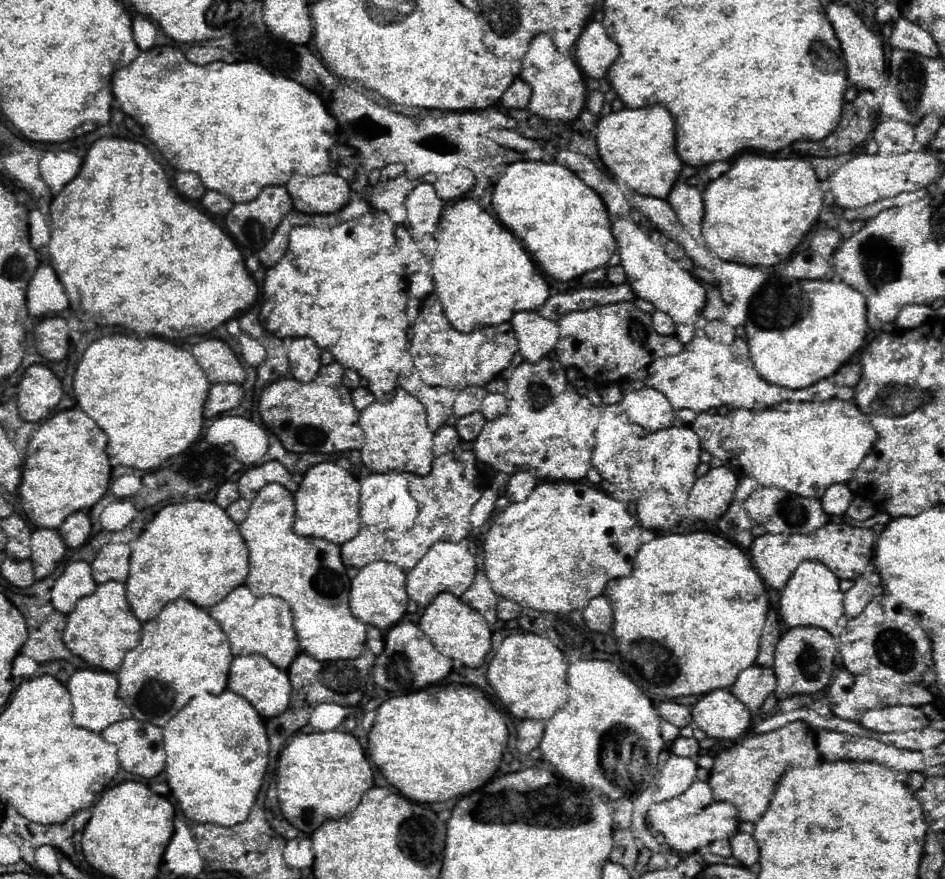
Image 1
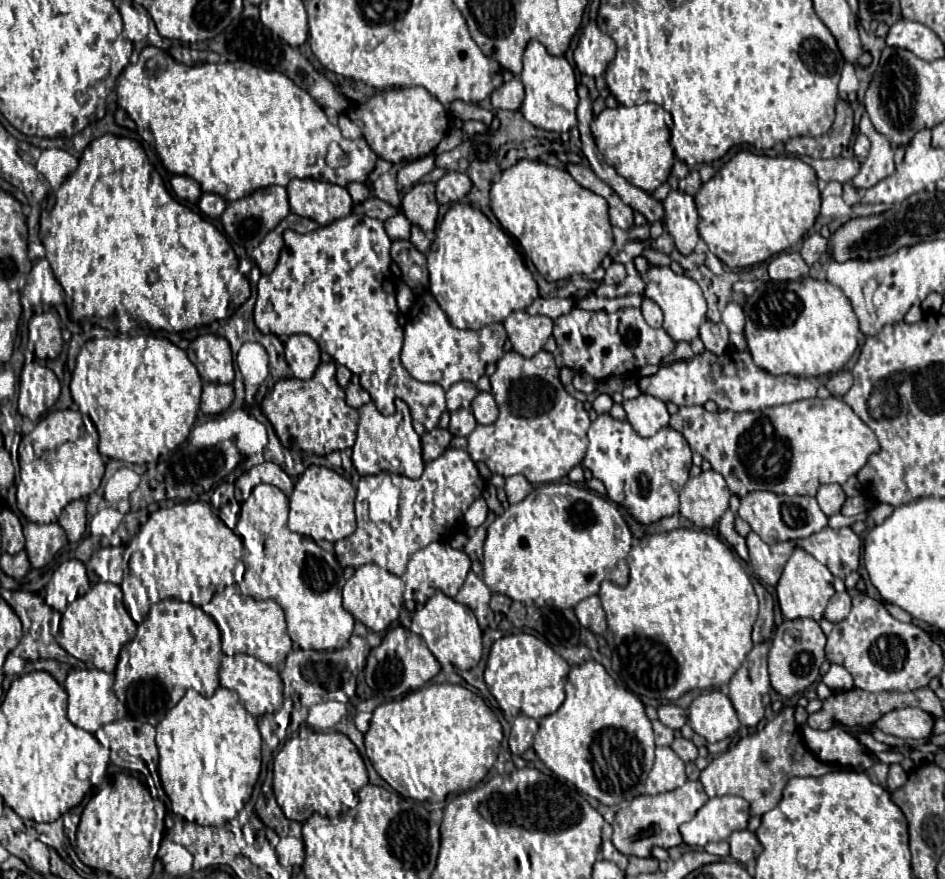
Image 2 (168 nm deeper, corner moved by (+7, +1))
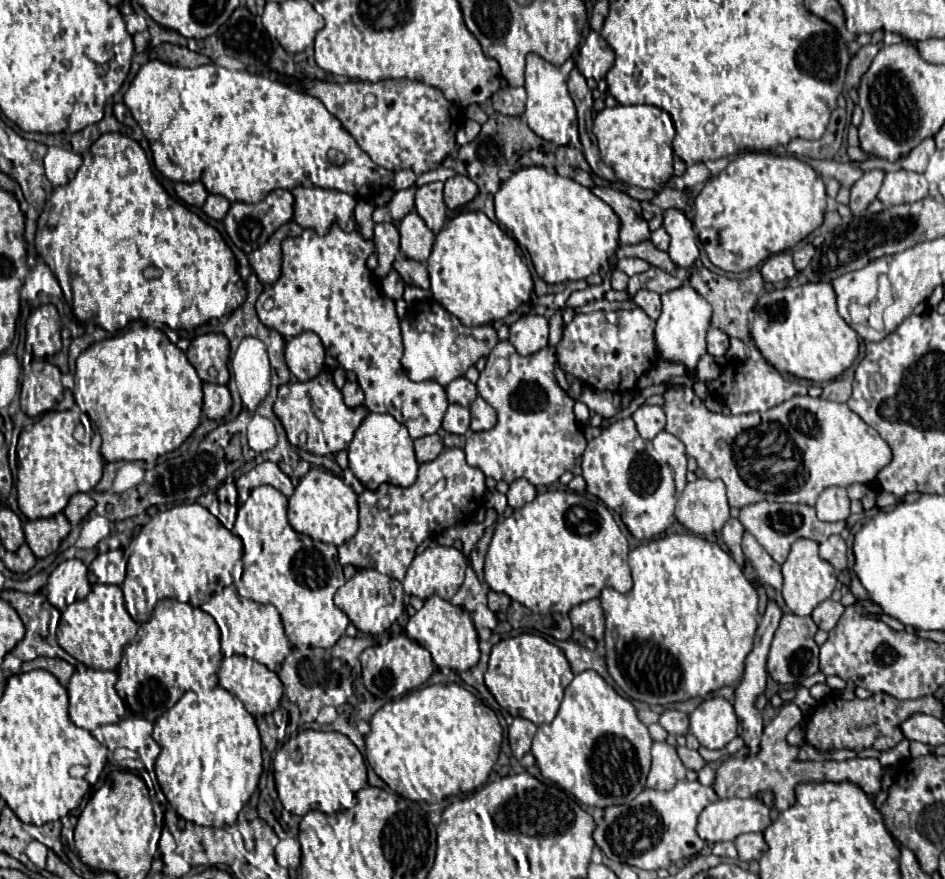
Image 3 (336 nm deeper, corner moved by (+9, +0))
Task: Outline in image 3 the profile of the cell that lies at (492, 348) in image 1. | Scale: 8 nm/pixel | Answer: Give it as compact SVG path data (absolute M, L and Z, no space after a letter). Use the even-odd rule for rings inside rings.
M434 300L422 302L418 308L410 308L400 328L404 338L402 366L408 378L414 382L434 380L440 386L446 386L452 380L464 376L466 370L474 366L478 358L488 356L488 352L492 352L492 348L498 344L498 334L494 326L486 324L466 328Z

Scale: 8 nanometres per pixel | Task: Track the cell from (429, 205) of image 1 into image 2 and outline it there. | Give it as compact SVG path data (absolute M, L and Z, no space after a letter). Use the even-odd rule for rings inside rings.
M418 183L402 197L402 211L410 223L422 227L424 233L434 233L438 221L438 201L434 183Z

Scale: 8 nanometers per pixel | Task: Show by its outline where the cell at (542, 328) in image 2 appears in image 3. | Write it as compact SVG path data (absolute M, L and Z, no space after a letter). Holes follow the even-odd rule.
M522 316L510 326L510 342L520 356L530 356L548 344L548 320L544 316Z

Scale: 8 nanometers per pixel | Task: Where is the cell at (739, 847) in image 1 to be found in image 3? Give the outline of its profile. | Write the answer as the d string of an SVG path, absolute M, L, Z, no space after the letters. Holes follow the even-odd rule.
M752 832L752 834L740 834L736 840L736 850L738 850L738 858L744 862L750 860L760 860L760 856L768 850L768 846L764 844L764 836L762 832Z

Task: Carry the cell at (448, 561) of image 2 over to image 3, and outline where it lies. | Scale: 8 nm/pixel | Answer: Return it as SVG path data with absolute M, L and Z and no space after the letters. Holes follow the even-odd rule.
M434 546L414 556L406 572L406 578L402 580L402 586L408 596L418 596L420 600L426 600L432 594L438 594L440 598L450 600L460 588L460 584L464 582L464 572L466 572L466 556L460 550L452 546Z

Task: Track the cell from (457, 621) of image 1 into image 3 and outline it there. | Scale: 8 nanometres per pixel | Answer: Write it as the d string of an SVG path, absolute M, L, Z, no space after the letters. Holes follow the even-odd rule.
M430 596L424 606L410 618L406 626L408 638L416 640L420 646L424 646L430 654L432 660L438 668L450 668L454 672L464 672L470 670L472 666L478 664L480 660L480 650L478 650L478 634L474 628L472 618L464 608L456 608L448 600L442 600L440 596Z

